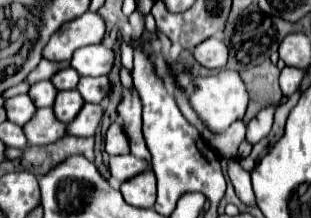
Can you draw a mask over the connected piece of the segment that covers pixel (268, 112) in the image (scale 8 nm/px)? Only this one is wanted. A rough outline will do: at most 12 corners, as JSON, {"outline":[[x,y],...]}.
{"outline":[[264,107],[246,125],[246,139],[254,145],[270,133],[276,109]]}

